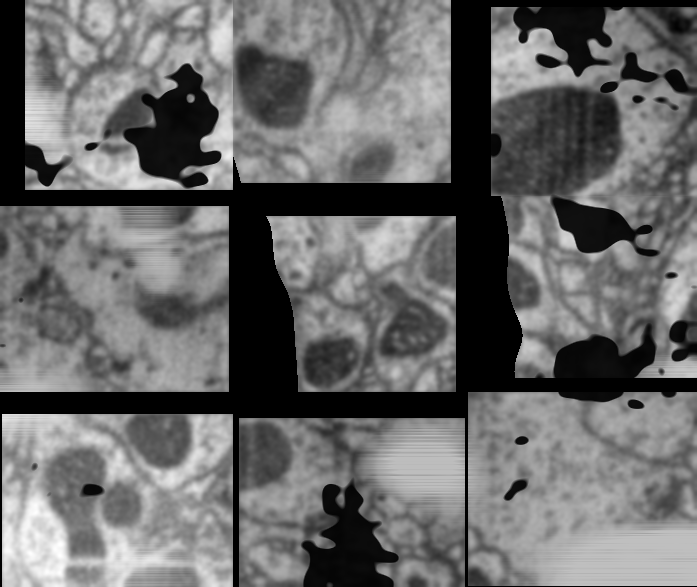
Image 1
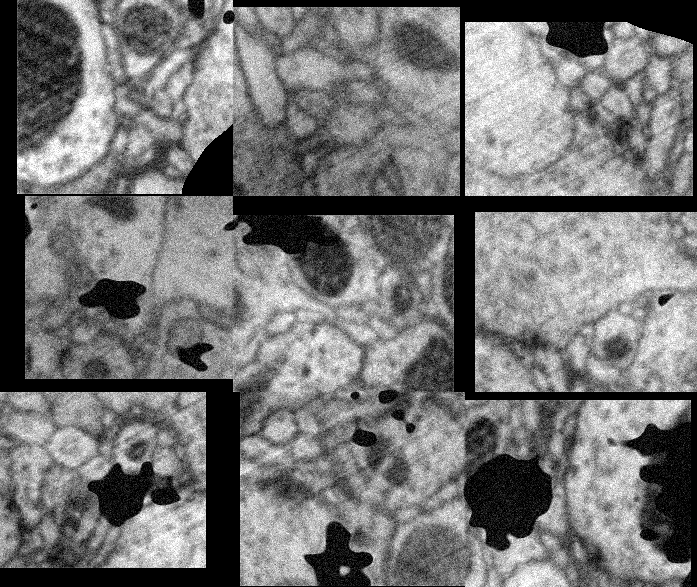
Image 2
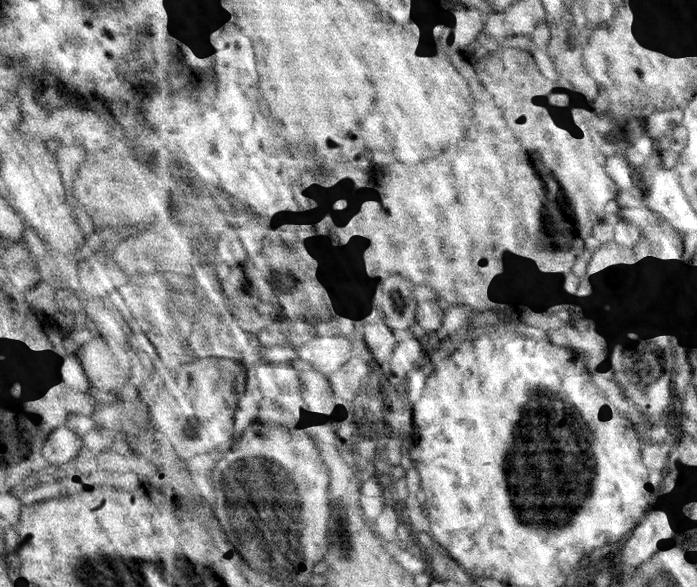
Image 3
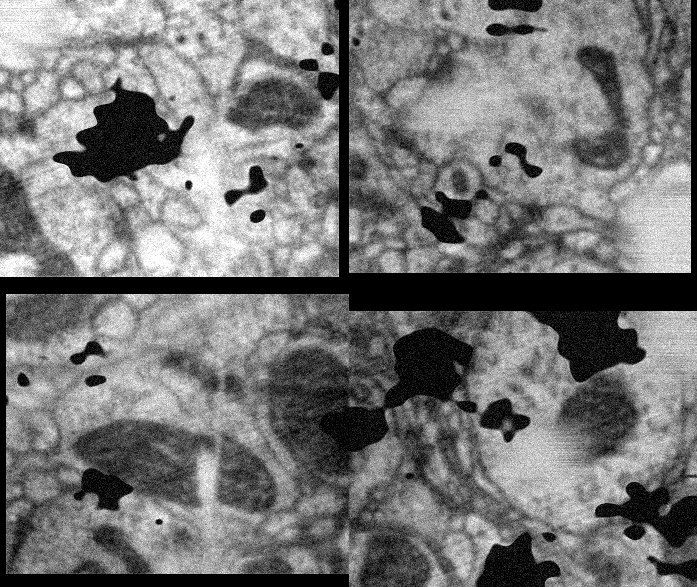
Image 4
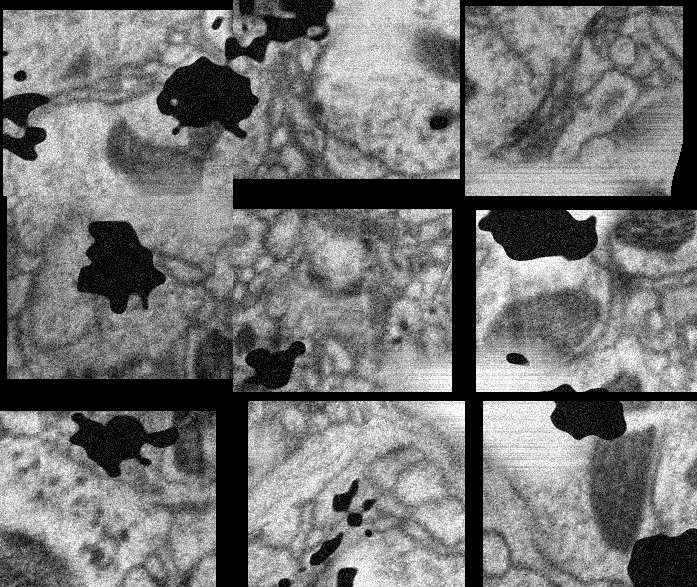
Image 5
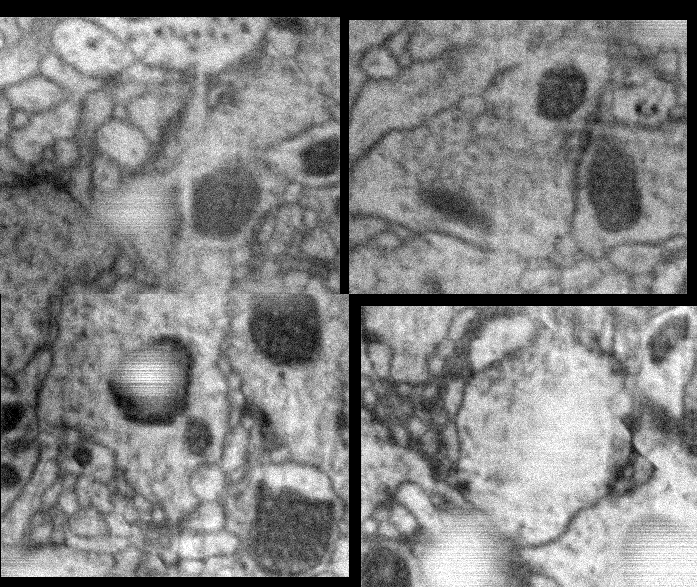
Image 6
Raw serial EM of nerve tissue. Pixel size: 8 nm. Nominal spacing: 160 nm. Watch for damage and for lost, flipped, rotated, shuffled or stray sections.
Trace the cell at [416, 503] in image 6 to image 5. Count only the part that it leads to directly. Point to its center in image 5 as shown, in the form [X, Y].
[601, 108]

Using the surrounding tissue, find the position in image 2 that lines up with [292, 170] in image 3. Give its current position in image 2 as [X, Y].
[167, 283]

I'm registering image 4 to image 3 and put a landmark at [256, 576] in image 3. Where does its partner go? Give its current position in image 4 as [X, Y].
[303, 464]

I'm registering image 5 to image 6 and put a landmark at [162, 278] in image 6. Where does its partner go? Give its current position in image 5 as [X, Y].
[393, 463]

